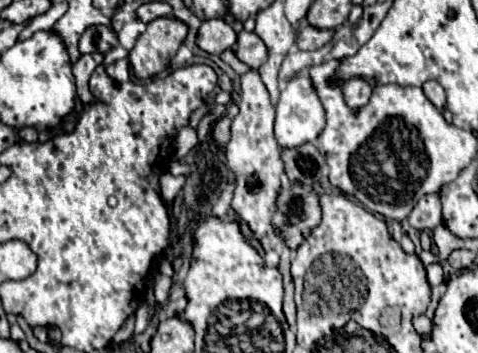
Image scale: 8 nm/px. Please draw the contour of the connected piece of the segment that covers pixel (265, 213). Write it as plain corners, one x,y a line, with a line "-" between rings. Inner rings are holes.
251,68
249,72
241,74
239,114
231,122
231,140
227,142
227,166
237,178
237,188
231,206
239,214
239,218
249,224
249,228
261,240
265,250
281,244
281,238
271,226
271,216
275,214
275,198
283,174
281,146
273,136
273,120
275,110
269,102
269,92
265,92
265,84
261,84
259,72

